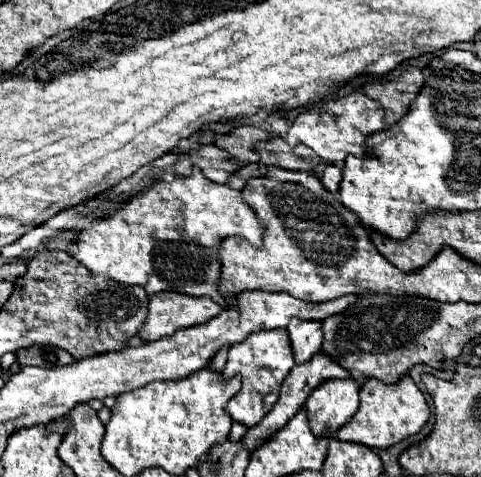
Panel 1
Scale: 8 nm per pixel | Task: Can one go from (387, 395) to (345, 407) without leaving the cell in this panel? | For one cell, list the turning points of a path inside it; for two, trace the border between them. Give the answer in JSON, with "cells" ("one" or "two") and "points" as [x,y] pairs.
{"cells":"two","points":[[333,436],[334,433],[337,433],[351,420],[359,409],[361,383]]}

